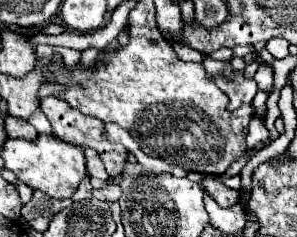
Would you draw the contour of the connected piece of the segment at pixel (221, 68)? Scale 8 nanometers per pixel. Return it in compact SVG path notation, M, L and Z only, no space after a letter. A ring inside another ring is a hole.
M204 57L202 65L208 77L214 77L214 83L228 95L230 109L238 109L238 105L252 105L258 91L254 79L246 79L244 71L236 71L230 63L216 61L212 57Z

